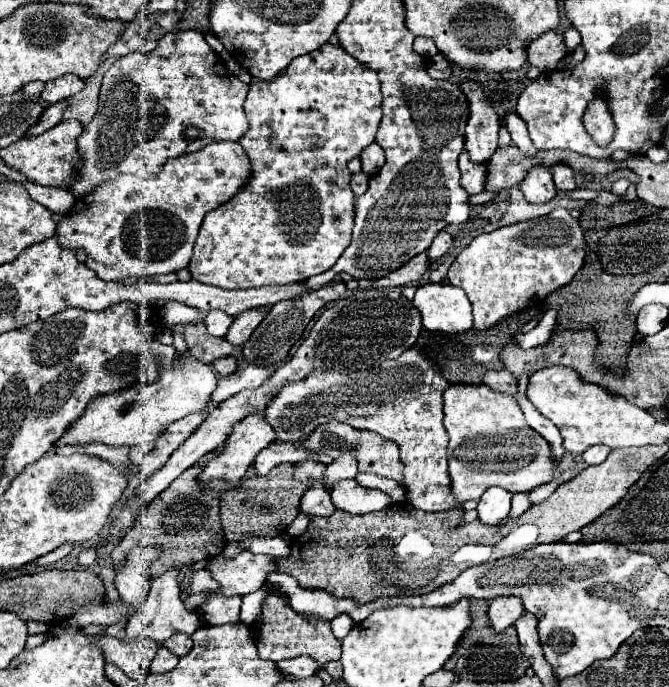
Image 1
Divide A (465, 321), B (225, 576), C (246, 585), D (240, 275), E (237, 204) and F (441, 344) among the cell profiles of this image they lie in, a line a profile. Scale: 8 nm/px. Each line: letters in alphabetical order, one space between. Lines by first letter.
A
B C
D E
F

